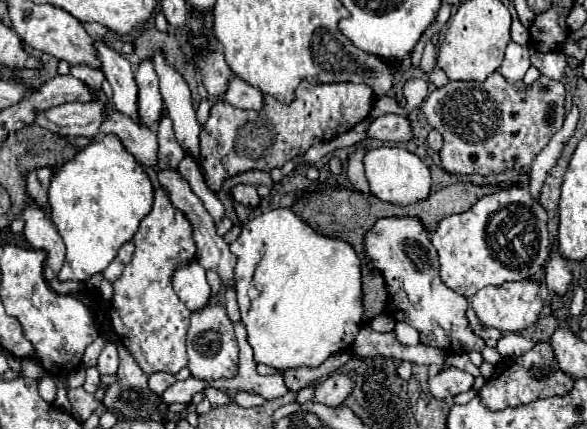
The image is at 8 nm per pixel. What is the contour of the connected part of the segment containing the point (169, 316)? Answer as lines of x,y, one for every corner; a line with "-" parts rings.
159,187
151,213
141,221
139,231
133,237
135,253
127,263
123,275
113,283
115,295
111,301
111,323
121,337
127,351
145,373
167,371
175,375
187,367
185,333
189,329
189,309
179,301
171,287
173,273
185,263
195,259
195,241
191,221
173,207
169,193

